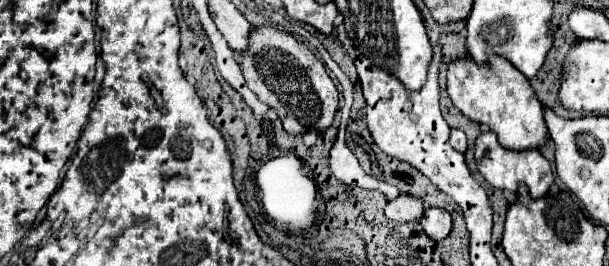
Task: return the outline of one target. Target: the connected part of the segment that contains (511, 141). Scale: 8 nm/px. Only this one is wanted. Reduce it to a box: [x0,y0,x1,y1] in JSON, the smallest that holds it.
[447,55,547,151]

